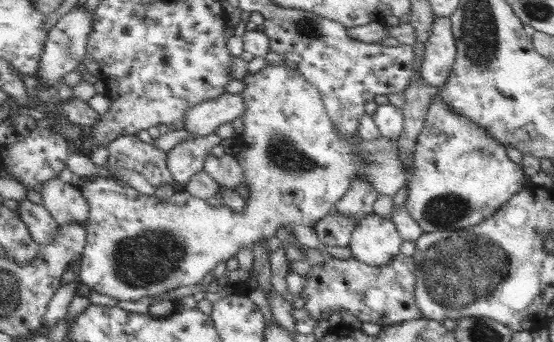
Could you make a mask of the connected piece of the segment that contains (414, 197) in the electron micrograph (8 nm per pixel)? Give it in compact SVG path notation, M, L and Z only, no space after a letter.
M441 95L432 102L415 156L407 210L425 233L477 226L498 213L526 185L522 164L510 161L503 145L473 119L457 113Z

